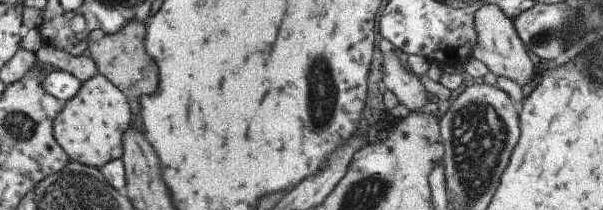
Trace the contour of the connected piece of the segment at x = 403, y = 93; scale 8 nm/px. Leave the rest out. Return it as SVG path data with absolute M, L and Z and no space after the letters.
M387 40L380 41L379 48L384 55L381 65L384 77L382 81L387 91L393 92L398 101L415 112L430 103L430 94L421 83L420 78L410 72L405 65L403 55Z

